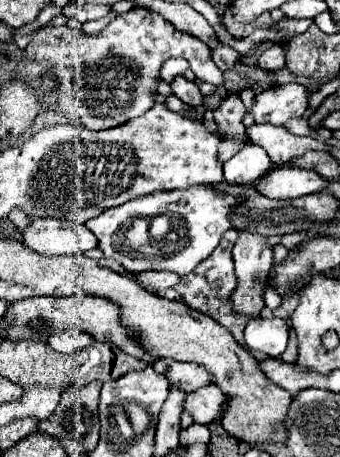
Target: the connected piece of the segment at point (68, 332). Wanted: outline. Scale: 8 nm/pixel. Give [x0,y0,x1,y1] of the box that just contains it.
[49,328,95,352]

